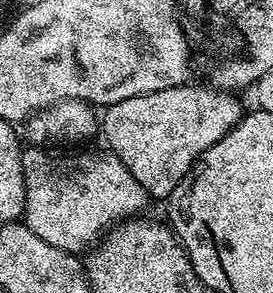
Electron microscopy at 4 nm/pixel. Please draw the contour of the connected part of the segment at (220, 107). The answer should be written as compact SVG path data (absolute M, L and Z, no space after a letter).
M185 82L177 88L167 88L150 94L138 94L117 104L109 104L103 109L102 136L104 134L104 140L108 143L105 144L107 151L114 153L122 162L122 166L126 166L126 170L130 170L134 178L138 178L140 185L148 191L149 197L168 197L174 186L178 186L178 182L182 182L185 174L196 165L198 157L210 150L210 146L218 142L218 138L225 136L242 115L240 104L233 93L215 86L203 88L200 84L192 83Z

